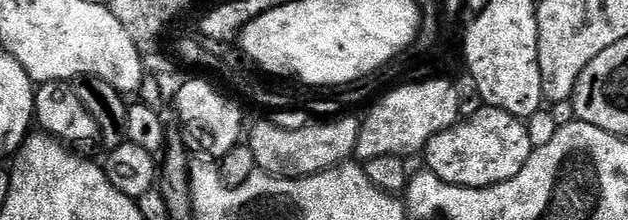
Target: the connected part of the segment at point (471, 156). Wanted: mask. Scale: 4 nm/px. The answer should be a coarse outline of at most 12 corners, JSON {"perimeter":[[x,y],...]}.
{"perimeter":[[482,107],[426,145],[444,183],[487,189],[520,175],[527,126]]}

